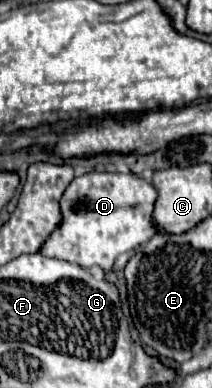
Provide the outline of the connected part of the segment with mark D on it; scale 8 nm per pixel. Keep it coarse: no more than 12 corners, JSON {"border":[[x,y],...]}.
{"border":[[90,171],[40,253],[108,273],[148,243],[156,189]]}

